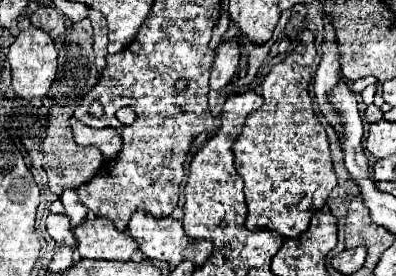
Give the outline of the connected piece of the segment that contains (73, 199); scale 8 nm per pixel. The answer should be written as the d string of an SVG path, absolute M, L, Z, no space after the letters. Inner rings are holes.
M66 189L66 191L62 193L60 201L64 203L64 209L66 209L66 215L68 215L70 221L72 221L72 227L80 225L80 221L84 221L84 219L88 217L88 209L80 203L80 199L78 199L78 195L76 195L74 189Z

